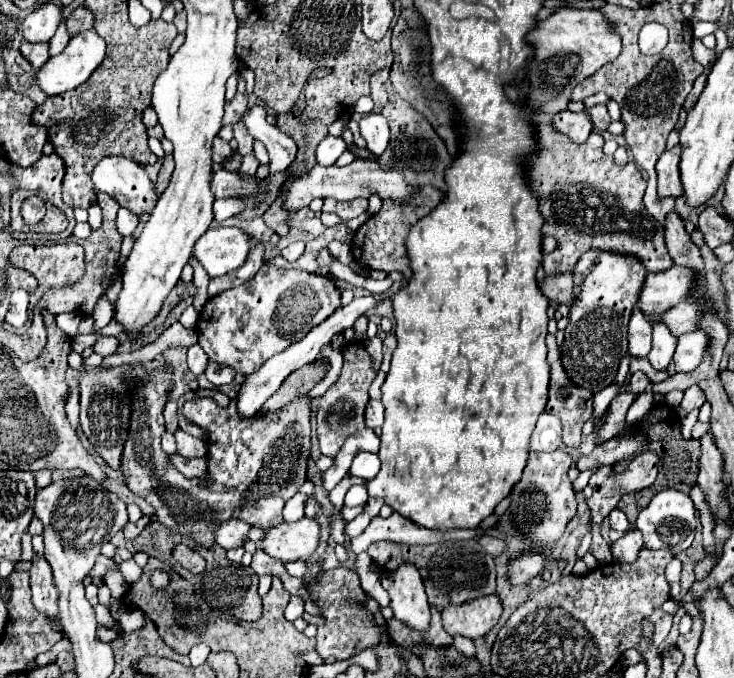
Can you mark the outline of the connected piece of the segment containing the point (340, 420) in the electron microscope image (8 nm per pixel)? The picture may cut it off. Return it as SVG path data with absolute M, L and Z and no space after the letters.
M347 343L343 347L343 369L335 385L327 389L327 393L317 401L317 439L319 439L319 451L323 455L333 457L337 449L341 449L343 441L353 435L357 429L365 427L365 407L369 403L367 389L377 377L377 371L373 369L373 359L367 353L363 343Z

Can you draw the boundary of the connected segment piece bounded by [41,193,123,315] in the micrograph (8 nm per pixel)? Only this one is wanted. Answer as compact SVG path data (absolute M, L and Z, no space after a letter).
M99 193L97 197L99 197L99 205L103 209L101 227L95 233L91 233L87 239L69 237L69 241L75 241L75 243L79 243L85 249L85 273L83 273L83 277L77 283L73 283L71 287L47 291L41 297L45 301L45 309L49 313L53 313L53 315L59 315L59 313L65 313L65 311L79 313L79 315L91 315L97 299L103 297L107 287L119 277L117 261L119 261L119 249L121 249L121 241L123 241L123 237L117 233L117 227L115 227L115 217L117 217L119 205L117 205L117 201L113 201L113 197L109 197L105 193Z

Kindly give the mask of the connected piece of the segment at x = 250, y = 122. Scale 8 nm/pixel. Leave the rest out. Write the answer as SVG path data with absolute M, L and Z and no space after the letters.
M253 107L243 117L243 123L247 125L253 139L261 141L269 151L269 171L271 175L287 171L287 167L293 163L297 155L297 143L287 133L279 131L277 125L269 125L265 121L265 109Z

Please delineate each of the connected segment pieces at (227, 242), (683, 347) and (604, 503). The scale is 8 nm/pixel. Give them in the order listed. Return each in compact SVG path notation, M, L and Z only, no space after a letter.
M217 227L203 233L195 247L193 257L203 265L209 277L223 277L225 273L241 267L249 253L249 239L237 227Z
M693 331L693 333L677 337L677 349L673 355L677 373L693 371L701 363L701 357L705 353L705 341L707 337L701 331Z
M643 450L637 454L628 465L626 472L613 473L611 467L601 467L593 477L591 477L591 487L593 487L593 495L587 499L587 505L589 505L589 511L591 511L591 527L593 527L593 543L591 543L591 553L601 559L601 563L609 563L611 561L611 555L607 555L607 543L603 541L601 537L601 523L603 519L615 509L615 505L619 503L619 499L625 495L625 493L633 493L633 491L641 491L645 487L651 487L655 477L658 474L658 461L659 457L650 450Z

